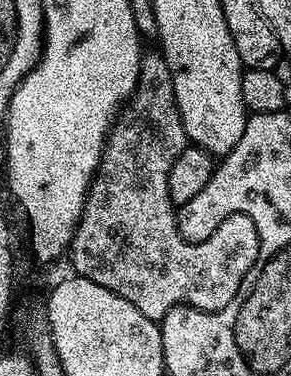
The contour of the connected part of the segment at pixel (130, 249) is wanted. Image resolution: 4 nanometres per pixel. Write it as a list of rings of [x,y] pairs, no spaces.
[[[144,53],[143,63],[139,66],[139,82],[135,86],[135,91],[127,99],[127,105],[119,111],[119,117],[115,119],[114,124],[111,126],[111,131],[107,134],[107,143],[103,149],[103,155],[99,161],[95,178],[91,182],[91,187],[87,193],[87,199],[83,205],[83,214],[79,217],[75,234],[71,238],[69,258],[71,254],[71,266],[75,269],[72,271],[78,277],[93,280],[93,284],[101,284],[101,288],[109,288],[109,292],[117,292],[117,296],[129,300],[129,304],[133,304],[133,308],[139,309],[145,316],[156,320],[162,320],[174,306],[192,306],[198,310],[205,311],[225,308],[225,304],[229,304],[229,300],[233,300],[233,296],[237,296],[237,288],[241,288],[241,280],[245,280],[248,272],[255,267],[255,261],[259,255],[257,224],[253,224],[253,220],[249,220],[249,216],[244,214],[238,215],[237,223],[239,222],[239,226],[228,225],[226,227],[226,230],[228,229],[227,234],[223,234],[224,232],[216,233],[214,239],[210,242],[186,242],[181,236],[179,225],[177,224],[177,207],[169,196],[169,168],[173,168],[173,160],[177,160],[177,156],[181,156],[181,152],[188,144],[187,133],[181,120],[181,112],[177,108],[177,96],[173,88],[173,75],[169,72],[167,61],[163,59],[162,53]]]

